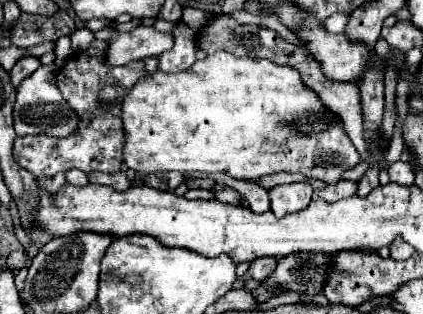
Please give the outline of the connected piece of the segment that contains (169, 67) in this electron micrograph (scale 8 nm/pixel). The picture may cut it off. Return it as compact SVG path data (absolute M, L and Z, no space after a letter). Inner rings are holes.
M183 21L175 23L173 27L175 45L167 53L159 55L159 71L165 73L179 73L189 69L195 63L195 31L187 27Z

